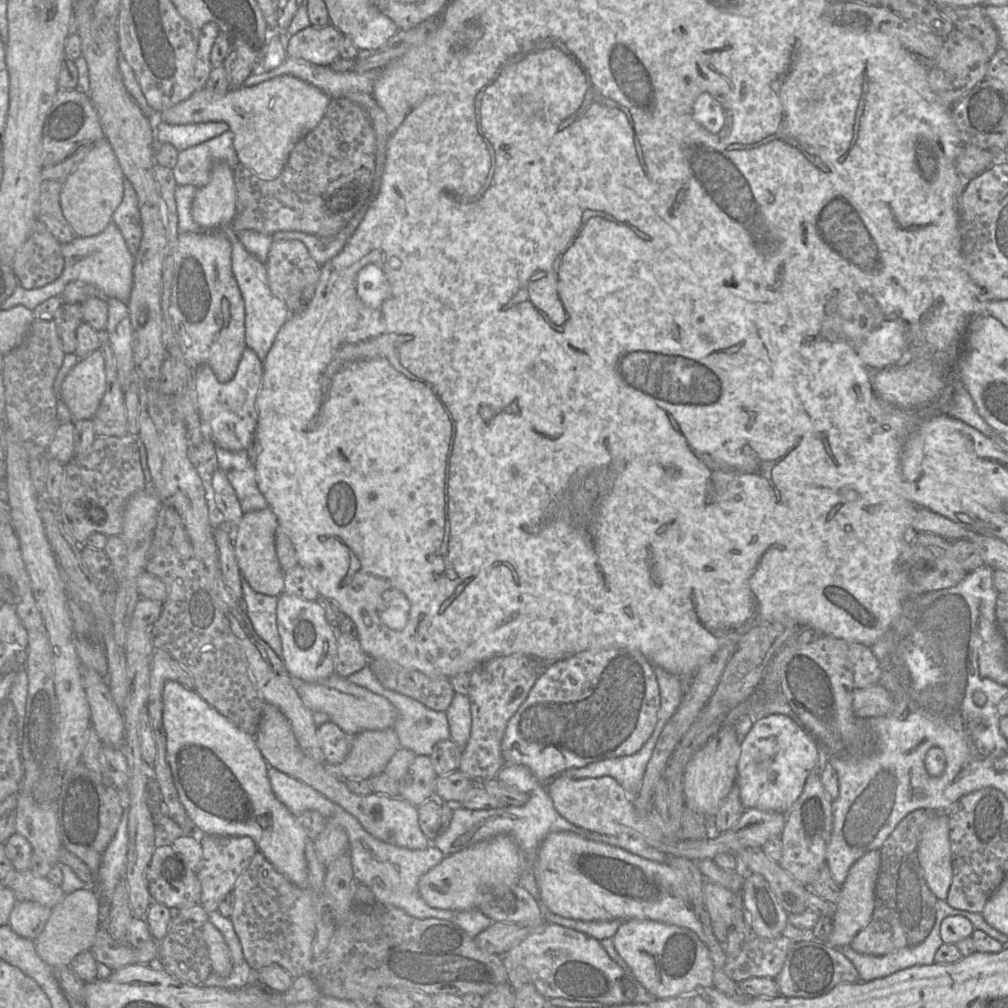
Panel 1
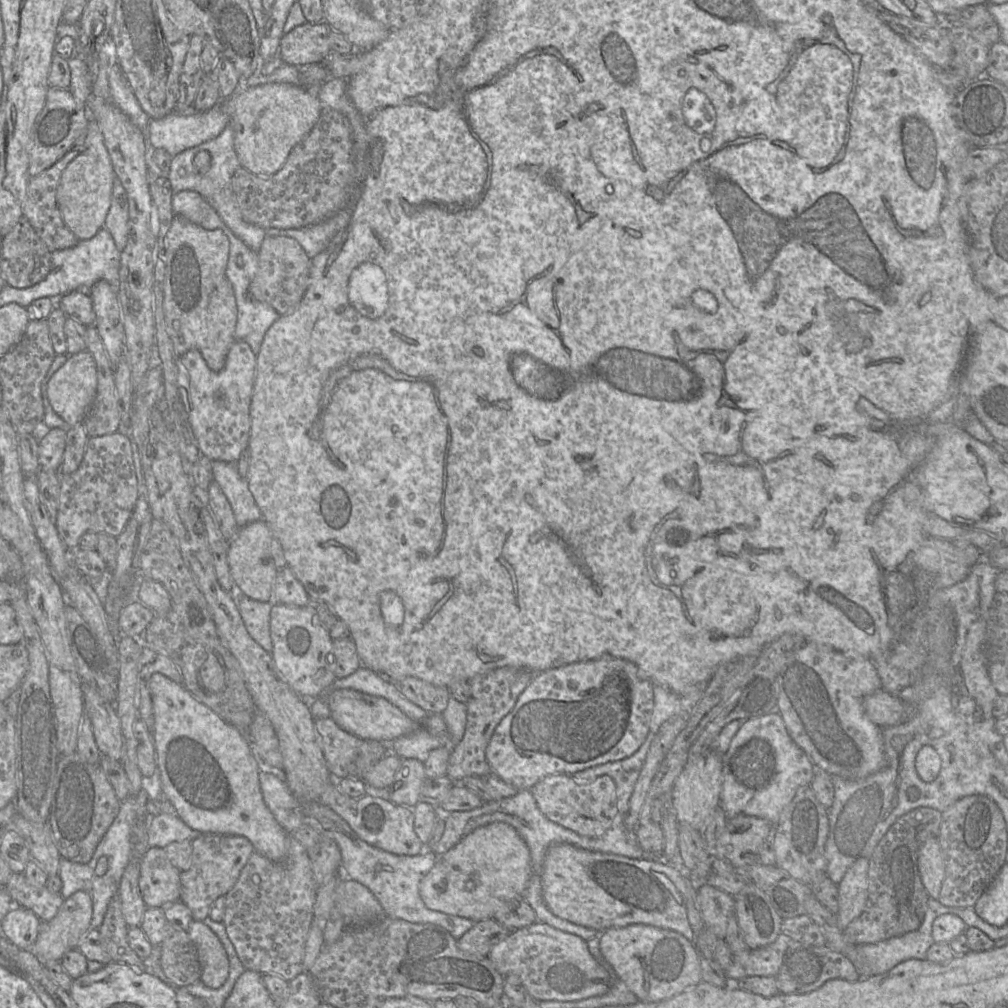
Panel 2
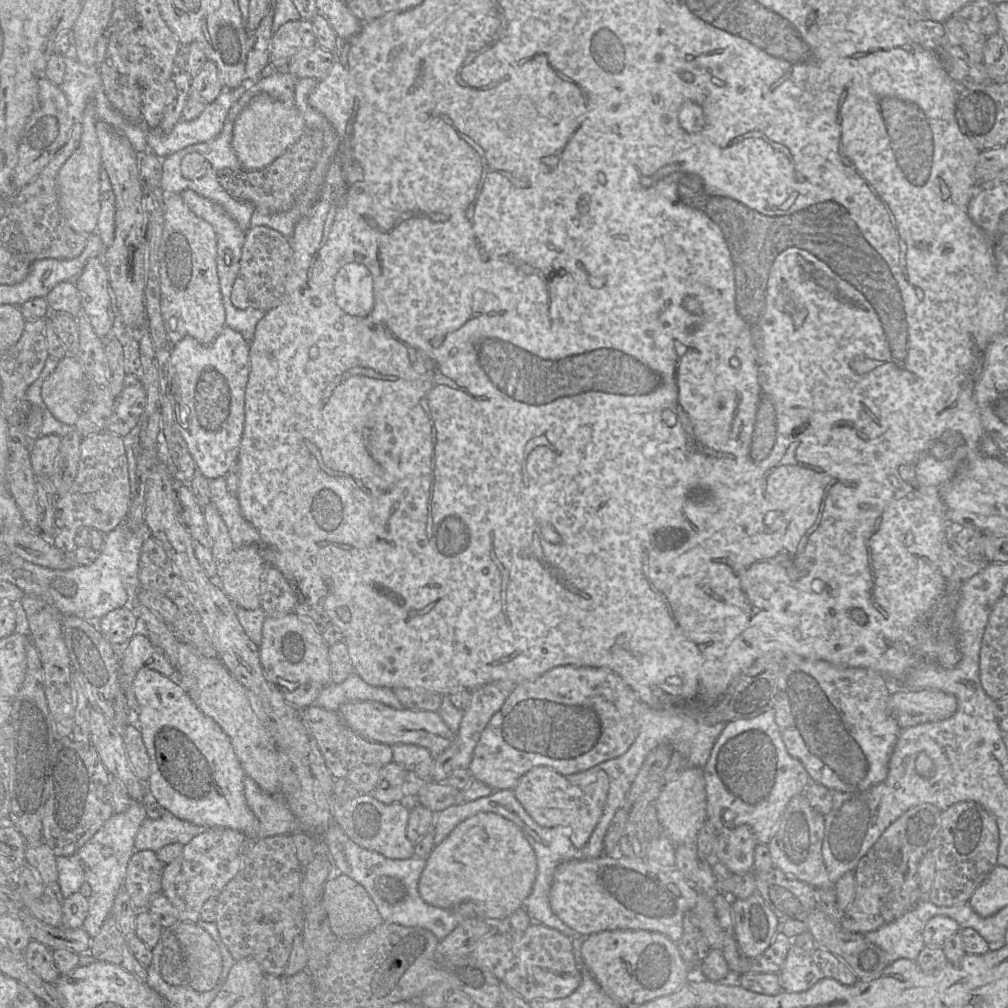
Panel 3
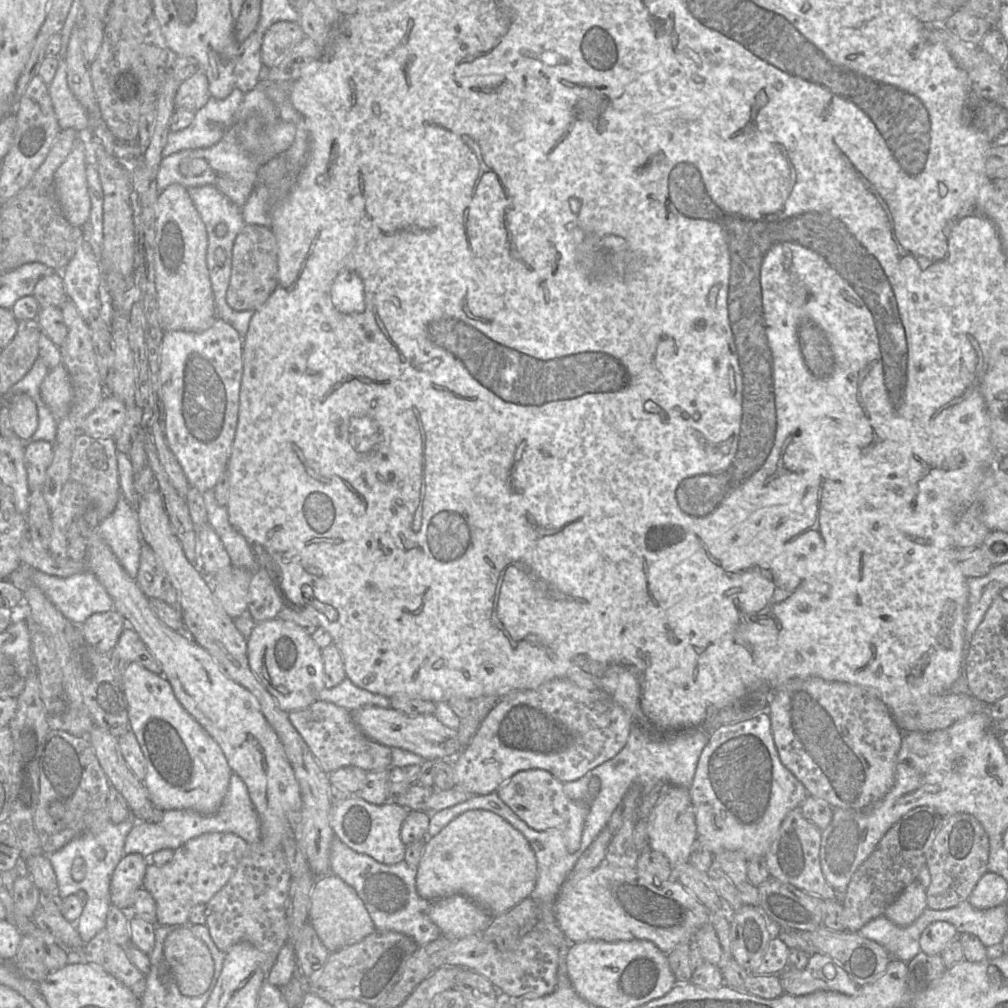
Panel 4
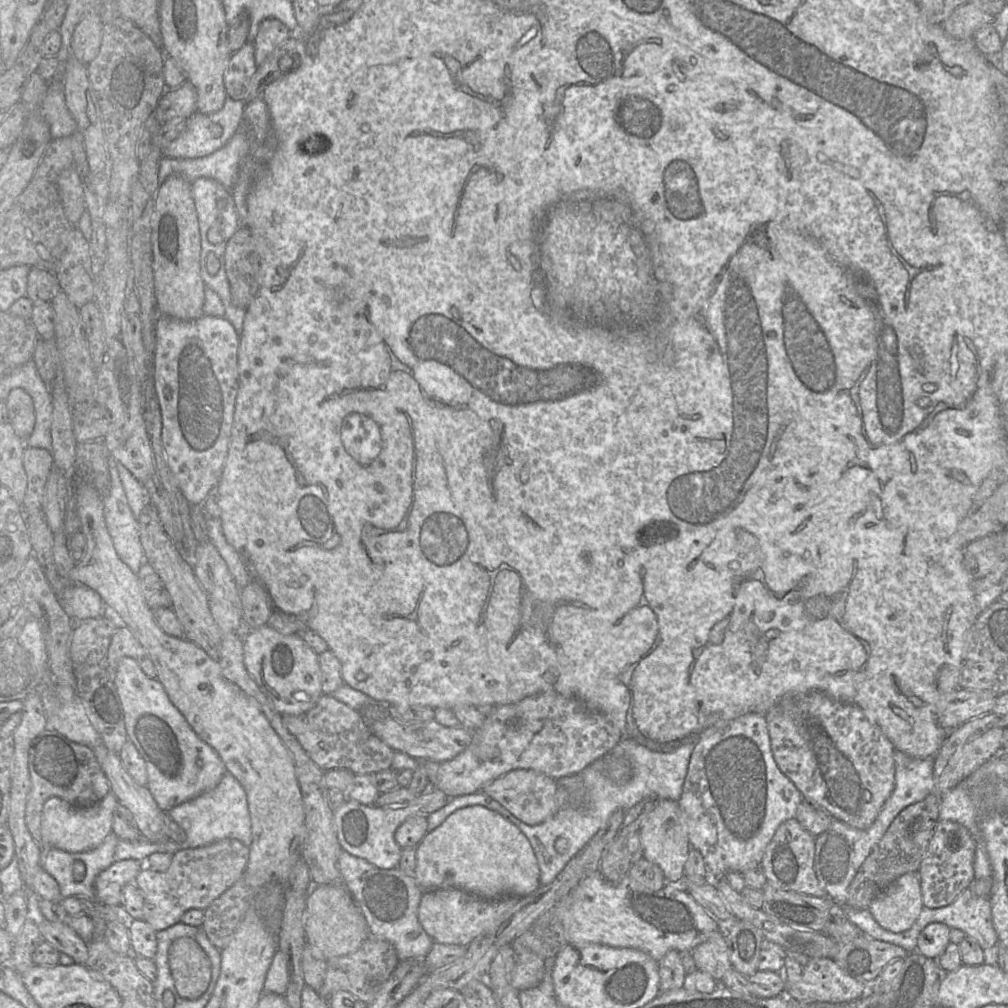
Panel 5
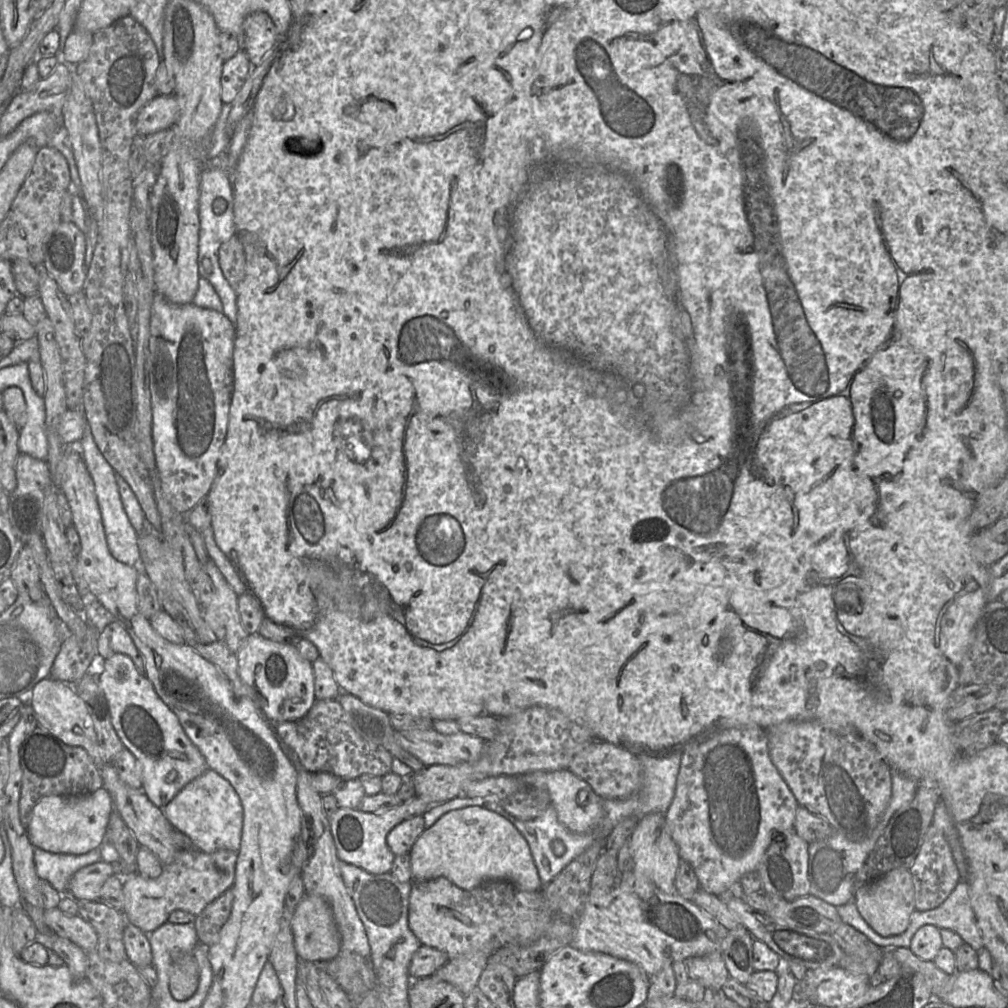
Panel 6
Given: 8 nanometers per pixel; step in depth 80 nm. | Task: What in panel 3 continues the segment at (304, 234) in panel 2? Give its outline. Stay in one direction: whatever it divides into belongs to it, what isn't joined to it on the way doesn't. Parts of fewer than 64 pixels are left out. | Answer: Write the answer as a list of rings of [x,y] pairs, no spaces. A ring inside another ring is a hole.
[[[295,204],[288,211],[275,213],[263,213],[255,209],[252,213],[250,223],[251,226],[266,226],[290,238],[295,225],[301,218],[307,215],[309,211],[310,208],[302,204]]]

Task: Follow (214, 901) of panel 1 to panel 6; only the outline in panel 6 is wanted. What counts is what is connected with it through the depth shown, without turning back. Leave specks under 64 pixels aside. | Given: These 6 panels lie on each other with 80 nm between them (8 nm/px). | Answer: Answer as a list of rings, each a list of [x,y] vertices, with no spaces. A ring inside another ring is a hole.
[[[217,850],[212,853],[203,851],[180,851],[174,861],[164,865],[163,872],[157,878],[145,878],[138,872],[123,877],[124,908],[126,923],[132,924],[144,933],[151,933],[167,922],[174,910],[184,910],[197,916],[208,904],[232,887],[235,878],[237,851]]]

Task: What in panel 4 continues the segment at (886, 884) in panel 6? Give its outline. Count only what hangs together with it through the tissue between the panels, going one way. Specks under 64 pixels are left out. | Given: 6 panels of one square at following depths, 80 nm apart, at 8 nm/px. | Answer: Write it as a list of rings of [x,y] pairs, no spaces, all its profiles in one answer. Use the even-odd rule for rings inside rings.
[[[915,880],[886,908],[883,916],[895,925],[905,927],[913,923],[927,907],[926,889]]]

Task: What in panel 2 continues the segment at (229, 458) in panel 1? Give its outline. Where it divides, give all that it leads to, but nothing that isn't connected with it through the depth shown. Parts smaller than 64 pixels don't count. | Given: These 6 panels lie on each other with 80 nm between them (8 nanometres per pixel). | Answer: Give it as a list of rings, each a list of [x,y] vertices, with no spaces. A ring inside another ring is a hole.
[[[213,461],[213,480],[228,499],[236,523],[243,527],[261,519],[261,511],[249,490],[247,480],[240,475],[237,463]]]

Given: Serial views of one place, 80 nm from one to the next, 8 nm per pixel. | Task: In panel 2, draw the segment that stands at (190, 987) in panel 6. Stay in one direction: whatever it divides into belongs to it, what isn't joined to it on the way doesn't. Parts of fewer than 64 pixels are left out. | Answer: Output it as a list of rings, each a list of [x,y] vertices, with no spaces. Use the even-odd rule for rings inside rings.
[[[193,920],[186,931],[198,950],[202,968],[200,981],[209,988],[220,987],[228,977],[229,960],[219,937],[204,923],[204,921]]]

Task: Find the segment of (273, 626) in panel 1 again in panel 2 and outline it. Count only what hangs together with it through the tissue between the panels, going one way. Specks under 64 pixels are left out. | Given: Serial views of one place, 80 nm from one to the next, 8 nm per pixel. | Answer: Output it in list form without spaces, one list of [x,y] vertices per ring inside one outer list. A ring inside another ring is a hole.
[[[235,593],[235,601],[250,636],[267,652],[273,644],[270,636],[271,602],[253,600],[241,593]]]

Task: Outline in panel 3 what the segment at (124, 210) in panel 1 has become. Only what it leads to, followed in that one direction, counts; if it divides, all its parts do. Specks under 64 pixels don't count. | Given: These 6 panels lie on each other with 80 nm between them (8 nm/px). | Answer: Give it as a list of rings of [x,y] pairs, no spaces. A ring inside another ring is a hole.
[[[102,170],[100,174],[100,201],[101,210],[97,222],[96,233],[101,237],[106,247],[113,243],[115,237],[115,195],[107,173]]]

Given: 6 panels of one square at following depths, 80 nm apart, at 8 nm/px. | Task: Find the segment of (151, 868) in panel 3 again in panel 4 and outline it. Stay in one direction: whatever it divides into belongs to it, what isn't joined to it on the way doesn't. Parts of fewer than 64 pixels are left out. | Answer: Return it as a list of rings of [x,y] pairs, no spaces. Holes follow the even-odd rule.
[[[141,854],[125,855],[116,866],[110,885],[111,904],[131,913],[136,892],[143,888],[143,879],[149,865]]]

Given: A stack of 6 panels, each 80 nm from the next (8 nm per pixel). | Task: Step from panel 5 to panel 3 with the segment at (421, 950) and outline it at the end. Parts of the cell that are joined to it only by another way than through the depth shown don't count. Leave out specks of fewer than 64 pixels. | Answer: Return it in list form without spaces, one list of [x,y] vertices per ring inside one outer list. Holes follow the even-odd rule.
[[[336,823],[330,824],[321,842],[334,862],[334,873],[346,875],[361,885],[377,906],[384,923],[426,929],[439,940],[448,936],[460,924],[460,918],[451,910],[433,907],[421,899],[418,882],[425,868],[426,859],[386,858],[357,845]]]

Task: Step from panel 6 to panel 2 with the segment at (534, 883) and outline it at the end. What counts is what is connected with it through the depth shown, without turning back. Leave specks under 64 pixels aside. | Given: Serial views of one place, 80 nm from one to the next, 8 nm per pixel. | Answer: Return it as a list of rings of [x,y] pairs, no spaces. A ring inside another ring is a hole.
[[[505,822],[478,827],[457,845],[439,855],[419,884],[419,894],[427,908],[479,922],[493,919],[500,906],[524,897],[532,874],[529,848]]]

